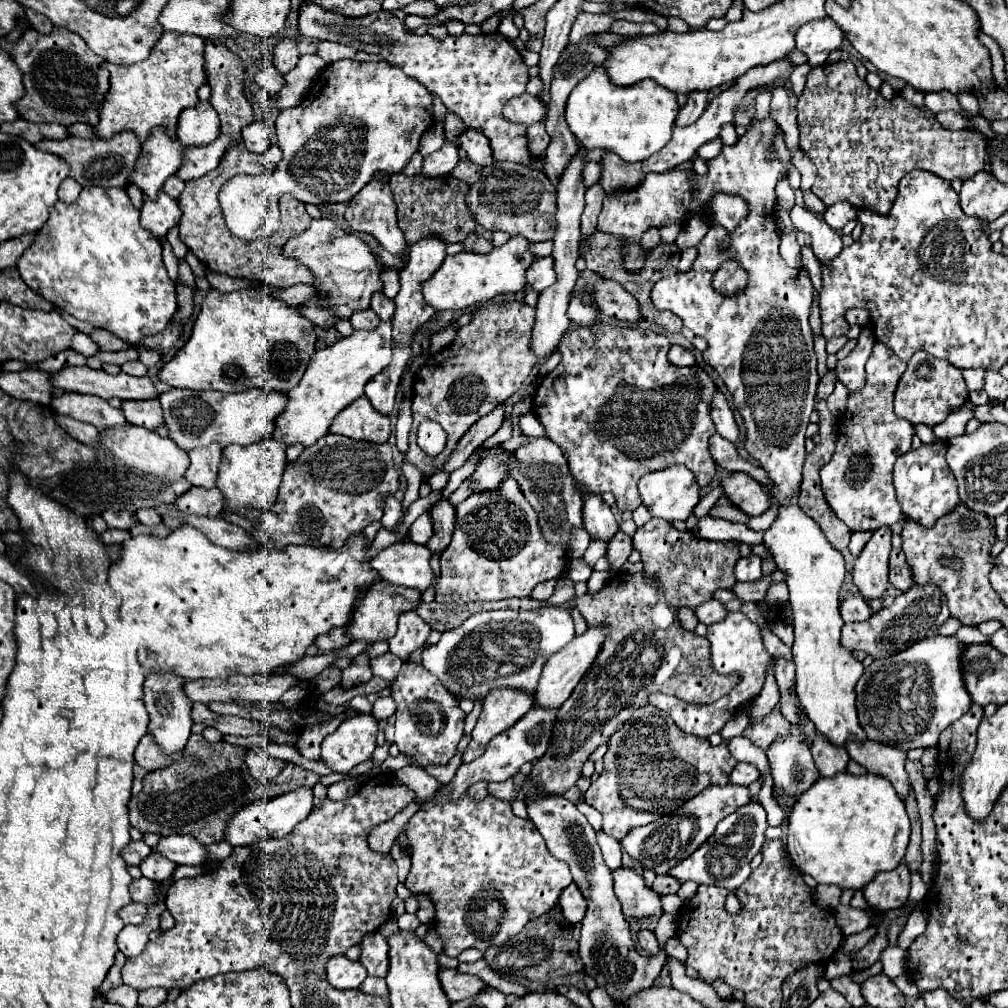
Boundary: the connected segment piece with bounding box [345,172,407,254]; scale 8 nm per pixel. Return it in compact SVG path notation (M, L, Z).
M377 172L375 178L363 186L363 190L357 192L357 196L353 196L353 200L347 204L347 212L345 212L345 220L349 222L349 226L355 232L365 232L371 234L379 240L379 244L389 250L391 254L401 254L401 250L407 250L407 242L403 232L397 226L397 214L395 214L395 202L393 202L393 194L389 190L387 184L389 176L383 172Z

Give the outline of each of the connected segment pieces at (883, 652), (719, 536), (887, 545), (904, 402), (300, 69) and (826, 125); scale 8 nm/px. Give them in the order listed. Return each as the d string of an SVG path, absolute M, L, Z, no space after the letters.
M919 584L913 586L909 592L897 596L889 608L883 608L877 614L873 614L871 620L843 624L841 644L849 650L863 650L873 658L893 656L895 652L901 652L903 648L915 644L915 640L937 634L939 626L945 620L949 620L949 610L943 592L939 592L935 584Z
M705 516L699 520L695 534L701 536L703 540L735 540L735 542L745 542L745 544L763 544L763 532L753 532L745 524L735 524L719 518Z
M889 526L875 528L871 540L861 550L853 568L853 582L865 600L881 598L885 594L889 586L887 582L889 552L891 552L891 528Z
M923 350L915 352L907 364L905 374L899 380L895 392L895 414L899 418L909 420L911 424L927 424L929 428L945 422L945 418L963 406L969 398L969 390L965 386L963 374L959 368L949 364L947 360L939 360Z
M305 54L305 56L301 56L299 64L293 68L293 72L289 72L285 76L287 86L283 88L283 92L277 94L275 108L285 110L285 108L293 108L295 104L299 104L307 96L309 86L325 70L325 66L327 64L317 54Z
M835 62L811 68L807 74L807 86L797 102L799 116L799 148L811 158L817 168L817 177L811 191L825 204L831 206L839 200L847 200L859 210L875 210L887 214L895 196L899 180L913 168L937 174L943 180L967 180L983 170L985 138L979 132L969 130L945 130L935 118L927 118L925 112L909 104L903 96L895 96L887 102L877 90L873 90L855 72L853 62Z

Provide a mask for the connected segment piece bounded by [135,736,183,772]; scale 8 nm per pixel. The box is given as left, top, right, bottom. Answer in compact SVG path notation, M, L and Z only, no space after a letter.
M143 736L137 750L135 750L135 762L145 768L147 772L153 772L153 770L159 770L159 768L165 768L173 762L179 762L179 758L183 758L183 754L177 754L177 756L165 756L159 752L157 744L153 744L151 736Z

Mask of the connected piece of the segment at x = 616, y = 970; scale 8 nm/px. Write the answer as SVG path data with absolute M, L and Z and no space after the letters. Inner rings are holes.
M531 780L521 782L521 792L525 794L523 802L527 804L529 818L545 838L547 848L555 854L555 858L569 864L575 884L579 886L583 896L587 896L589 908L587 916L581 922L581 940L579 940L579 956L585 962L585 972L591 978L595 978L597 984L601 984L603 980L603 986L607 988L613 1000L625 1000L627 996L647 986L653 986L655 978L659 976L667 960L664 945L671 937L677 936L677 926L679 926L677 918L673 914L663 914L659 918L659 924L654 931L659 942L659 952L655 956L637 954L631 940L629 924L619 908L619 900L613 894L613 876L601 856L593 826L567 798L559 794L545 794Z

